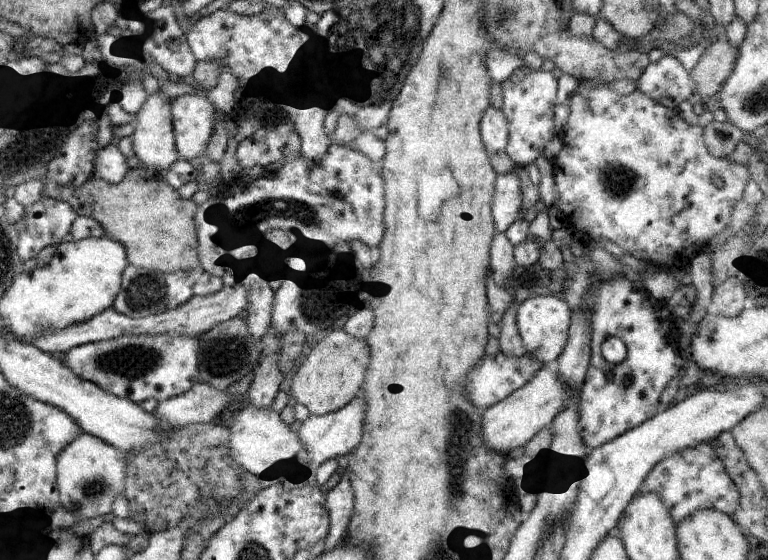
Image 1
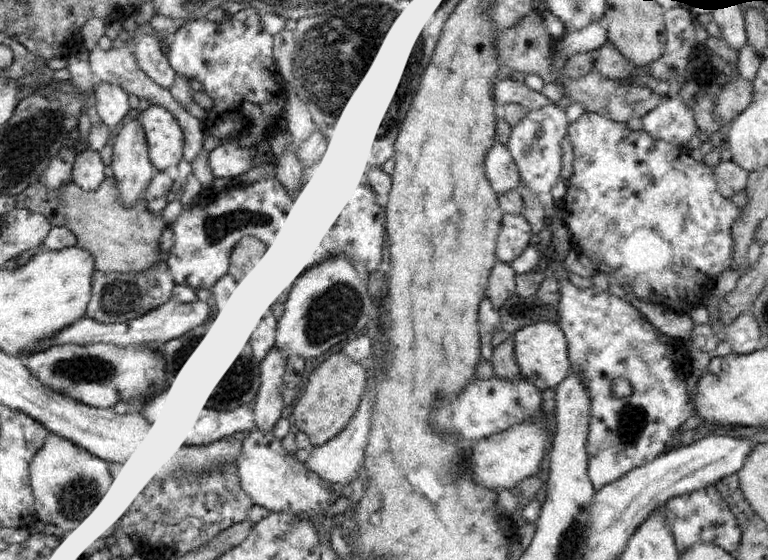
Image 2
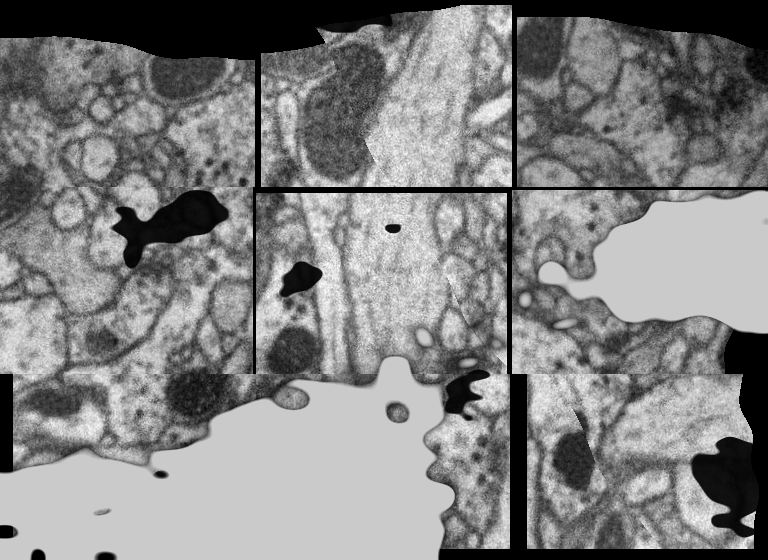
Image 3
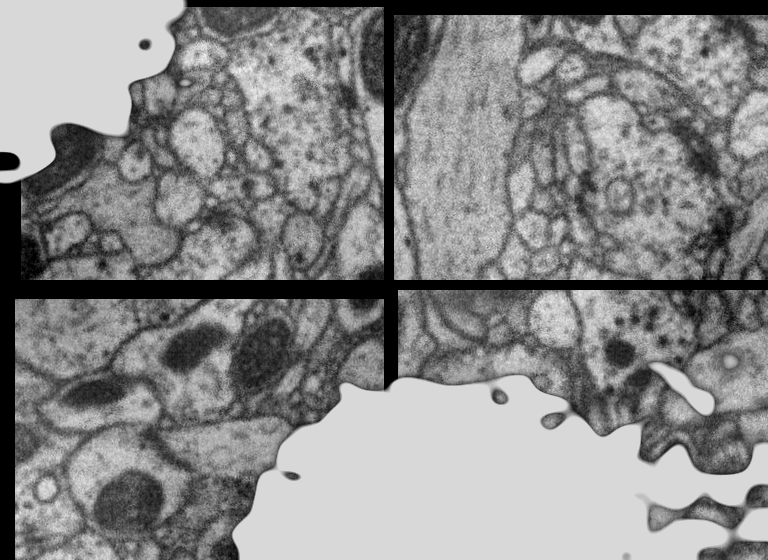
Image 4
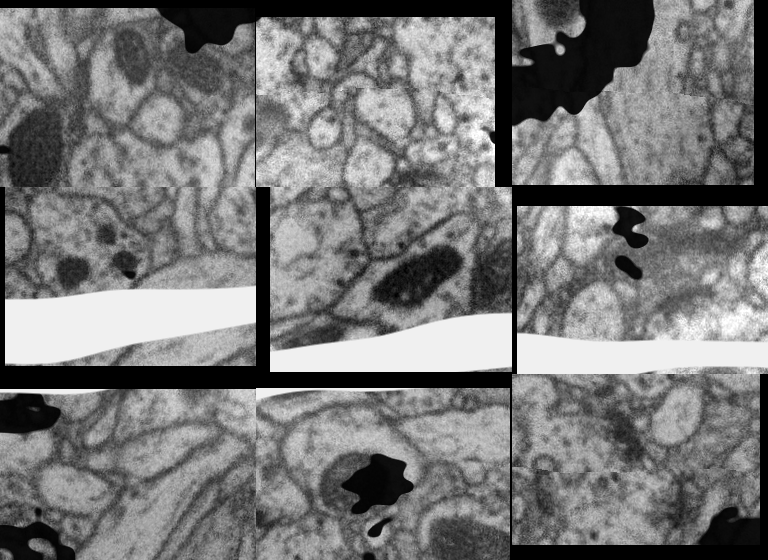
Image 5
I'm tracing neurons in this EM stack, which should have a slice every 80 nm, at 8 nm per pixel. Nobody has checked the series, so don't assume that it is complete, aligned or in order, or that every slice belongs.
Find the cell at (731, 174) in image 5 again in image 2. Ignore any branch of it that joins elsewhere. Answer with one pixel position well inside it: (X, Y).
(501, 286)

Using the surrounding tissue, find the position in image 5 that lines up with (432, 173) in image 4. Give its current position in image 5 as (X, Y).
(633, 98)

